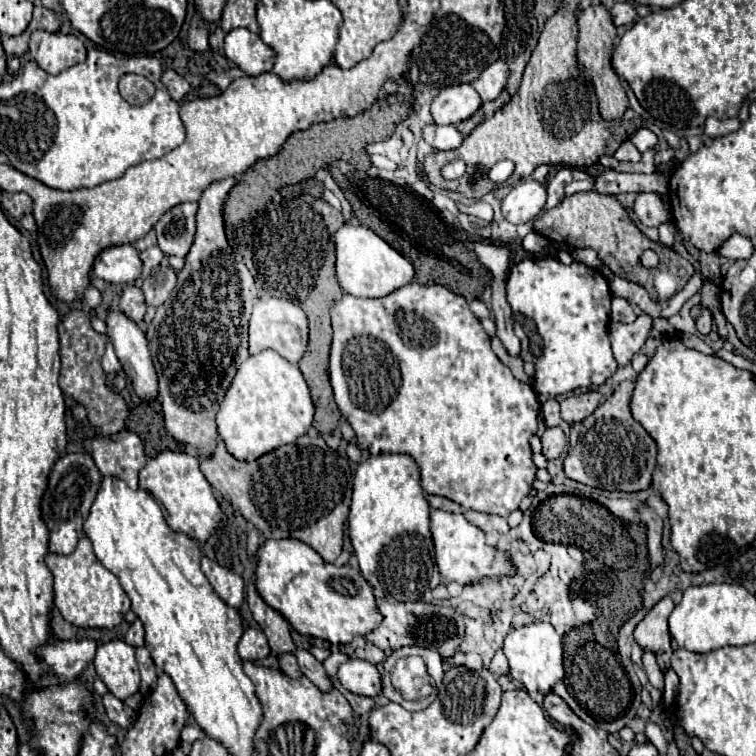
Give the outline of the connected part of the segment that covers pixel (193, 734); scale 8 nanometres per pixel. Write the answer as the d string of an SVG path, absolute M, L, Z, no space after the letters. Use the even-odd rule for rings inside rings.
M187 724L183 728L183 732L181 732L181 740L185 740L185 742L195 742L195 740L199 740L203 736L205 736L205 732L199 726L193 726L193 724Z

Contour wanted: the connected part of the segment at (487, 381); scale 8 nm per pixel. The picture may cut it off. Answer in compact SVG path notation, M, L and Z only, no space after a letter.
M411 282L393 294L377 300L363 300L351 294L343 294L341 300L337 300L331 308L331 322L333 322L333 346L331 346L331 362L329 362L329 376L331 386L335 392L335 402L341 410L341 414L351 422L355 434L357 434L357 446L361 450L367 450L369 454L381 454L381 452L405 452L415 458L421 470L421 486L427 494L437 494L443 498L449 498L457 504L461 504L465 510L477 510L487 514L499 514L507 518L513 510L519 508L521 500L533 490L533 480L537 474L537 466L533 462L531 452L531 436L537 432L537 418L539 418L539 400L529 384L519 382L511 370L495 356L491 350L491 338L483 330L481 322L475 318L475 314L469 310L469 304L463 296L453 294L451 290L443 286L419 286L417 282Z

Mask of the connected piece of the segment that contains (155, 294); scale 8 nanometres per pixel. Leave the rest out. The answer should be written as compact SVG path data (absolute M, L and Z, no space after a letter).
M163 262L163 264L159 264L151 274L149 274L149 278L145 278L145 282L143 282L143 294L145 294L145 302L149 304L149 306L161 306L167 298L169 298L169 294L173 292L173 288L175 288L175 284L177 284L177 274L175 274L175 270L167 264L167 262Z

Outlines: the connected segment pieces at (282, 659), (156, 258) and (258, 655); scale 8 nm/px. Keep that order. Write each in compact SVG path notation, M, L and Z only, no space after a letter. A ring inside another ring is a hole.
M285 652L285 654L279 654L279 666L281 666L281 670L285 672L285 674L289 674L289 676L299 676L301 672L299 672L299 666L297 666L297 660L295 660L295 654L291 654L291 652Z
M151 246L151 248L143 250L143 252L139 252L139 256L141 256L141 260L143 260L143 272L141 272L141 276L139 276L139 282L141 282L141 280L161 262L163 252L159 250L159 246Z
M249 628L239 640L239 656L243 660L263 660L269 656L269 644L261 628Z

